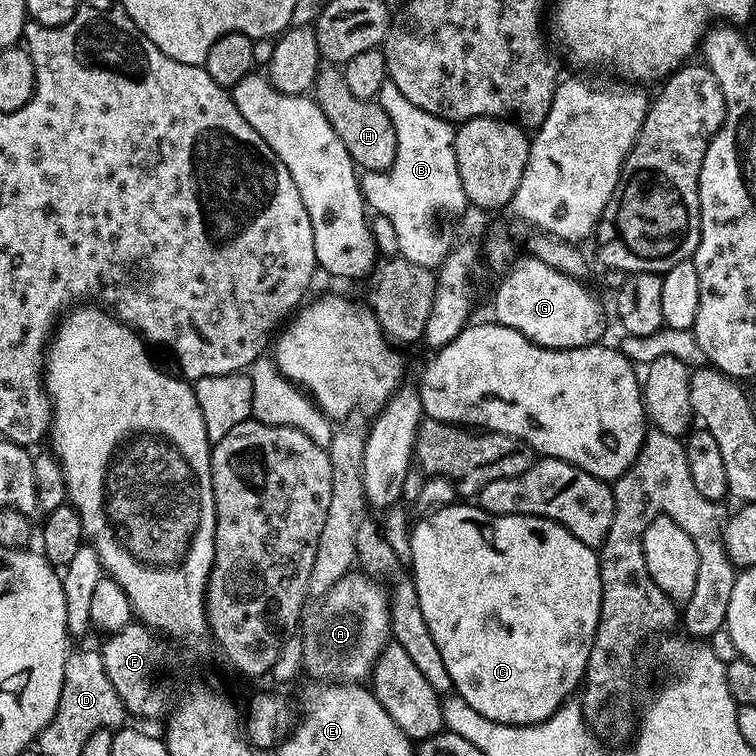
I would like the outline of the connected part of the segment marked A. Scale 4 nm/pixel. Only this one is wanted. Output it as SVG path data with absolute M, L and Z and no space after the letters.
M353 570L348 573L348 575L342 577L340 581L332 587L331 590L328 591L325 596L319 597L315 601L316 604L312 608L312 613L307 616L303 621L304 624L304 632L302 631L302 639L304 641L304 666L303 671L305 673L309 672L311 679L316 682L335 682L337 684L358 684L364 681L367 681L372 674L372 668L376 664L377 658L380 656L380 651L388 645L390 642L390 637L392 635L392 619L390 618L390 610L388 609L388 592L385 591L383 587L373 577L365 574L360 570Z

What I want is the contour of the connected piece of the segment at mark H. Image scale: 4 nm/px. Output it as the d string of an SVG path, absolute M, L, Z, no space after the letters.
M321 67L316 76L314 99L361 171L382 172L393 164L397 156L397 135L389 115L382 110L377 101L355 97L347 87L344 73L339 67Z

